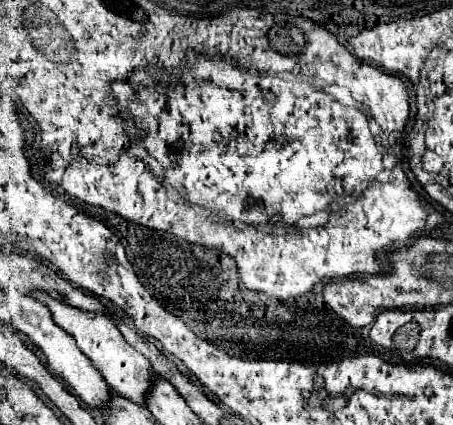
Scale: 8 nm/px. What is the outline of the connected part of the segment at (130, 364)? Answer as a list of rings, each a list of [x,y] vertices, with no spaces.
[[[36,295],[34,299],[44,303],[50,309],[54,323],[76,339],[78,347],[86,353],[86,357],[94,363],[94,367],[102,373],[106,383],[116,393],[124,395],[126,399],[132,399],[134,403],[144,405],[144,395],[146,395],[150,379],[152,379],[150,371],[154,371],[154,369],[142,353],[138,353],[134,347],[130,347],[124,341],[122,333],[118,331],[118,327],[114,325],[114,321],[108,315],[98,315],[98,313],[82,311],[78,307],[68,307],[66,303],[58,303],[56,299],[46,299],[46,295]]]

